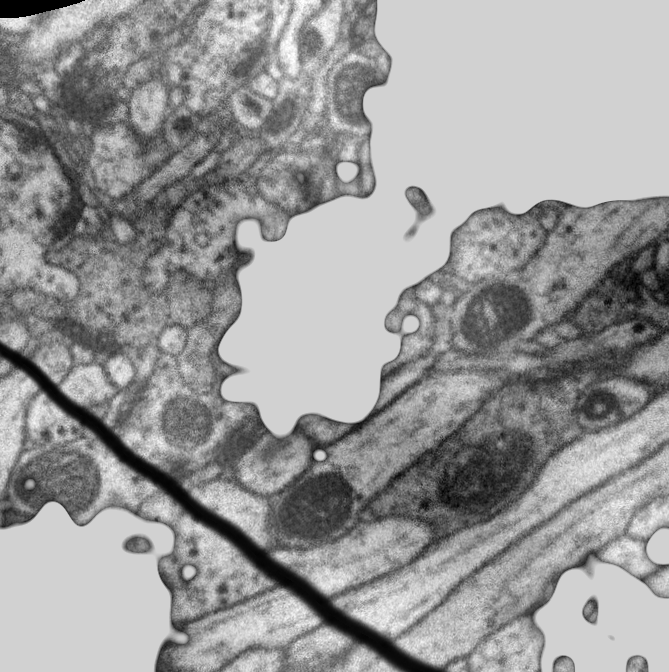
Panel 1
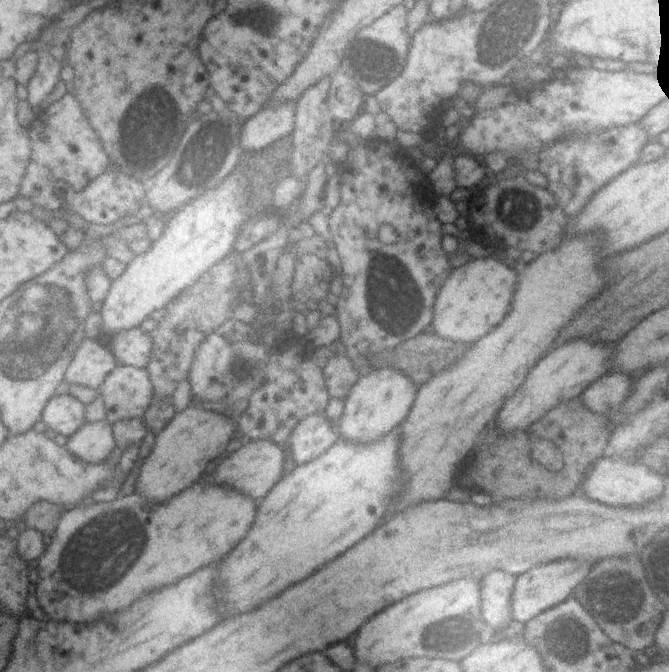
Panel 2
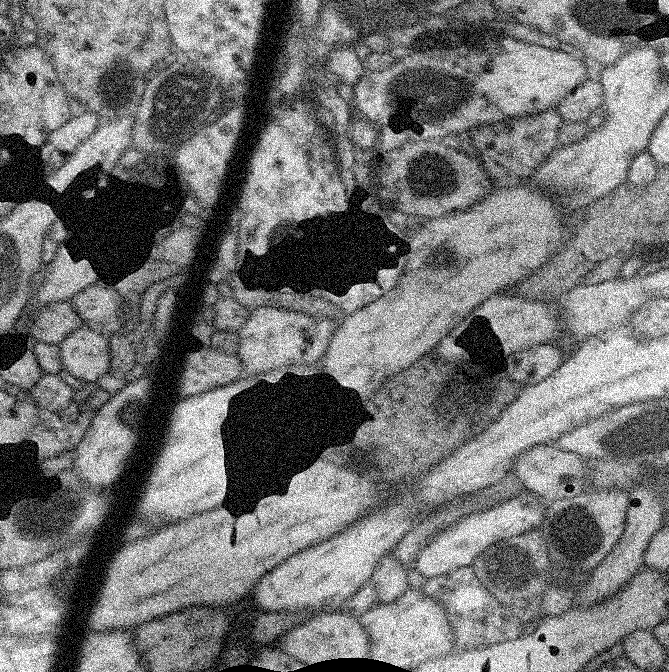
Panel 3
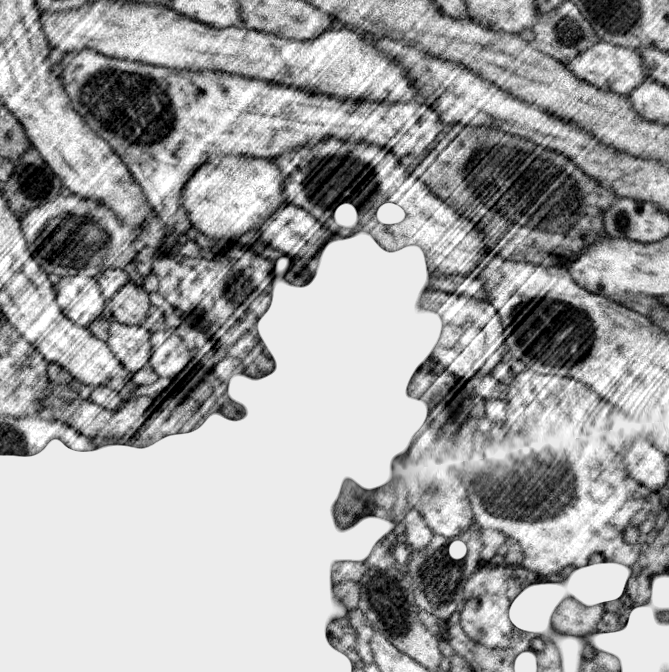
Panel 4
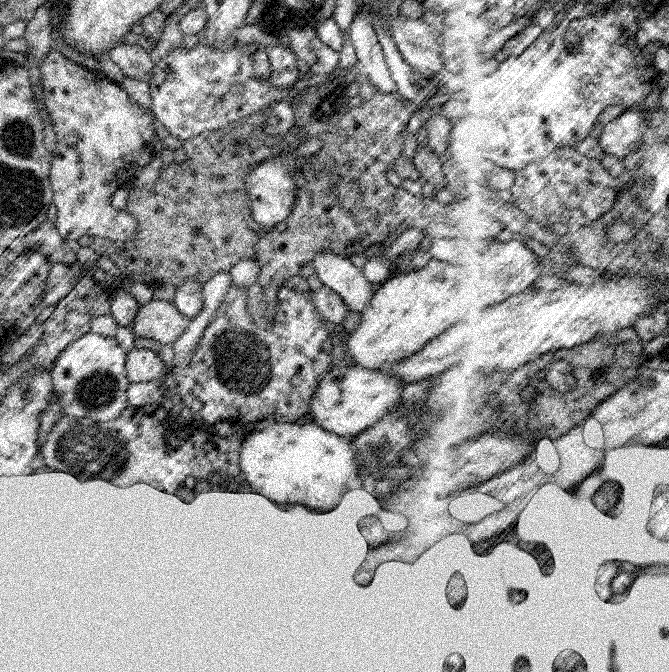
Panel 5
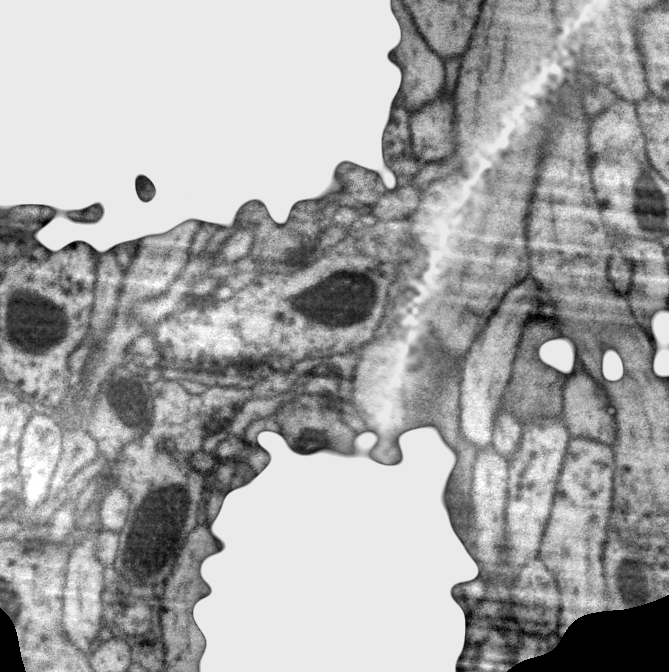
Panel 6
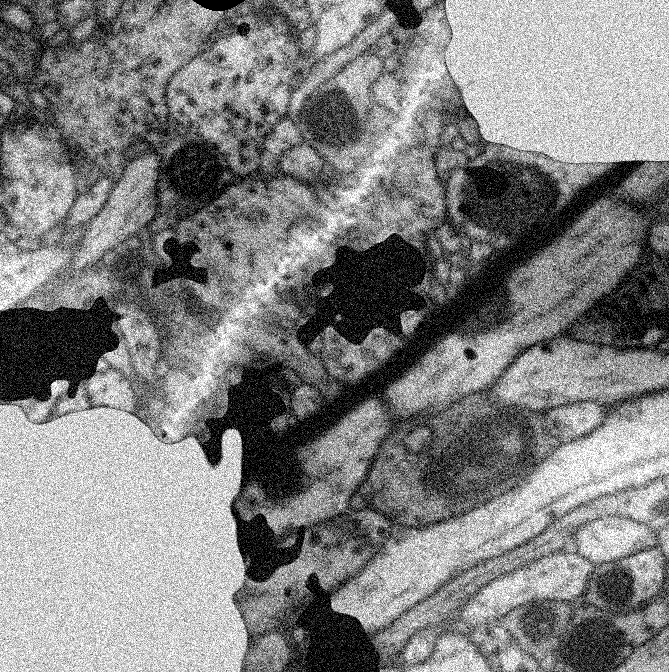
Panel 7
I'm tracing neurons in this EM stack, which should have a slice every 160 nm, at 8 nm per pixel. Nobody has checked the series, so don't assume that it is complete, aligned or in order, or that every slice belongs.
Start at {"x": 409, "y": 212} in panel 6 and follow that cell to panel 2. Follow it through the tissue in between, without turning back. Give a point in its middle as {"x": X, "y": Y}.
{"x": 340, "y": 373}

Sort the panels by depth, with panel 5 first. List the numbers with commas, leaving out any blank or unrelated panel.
5, 1, 4, 7, 3, 2, 6

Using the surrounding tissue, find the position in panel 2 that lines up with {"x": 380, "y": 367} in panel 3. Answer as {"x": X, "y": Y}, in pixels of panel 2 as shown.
{"x": 474, "y": 405}

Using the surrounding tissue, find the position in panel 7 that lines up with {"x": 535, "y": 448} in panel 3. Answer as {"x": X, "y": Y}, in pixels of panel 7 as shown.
{"x": 570, "y": 510}

